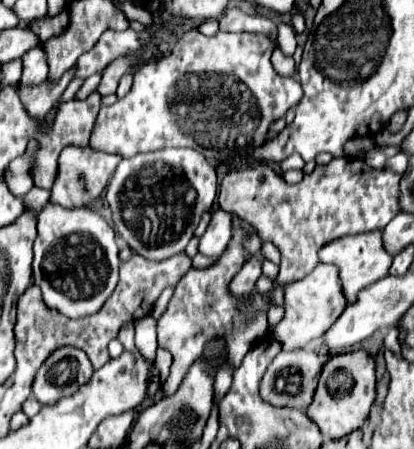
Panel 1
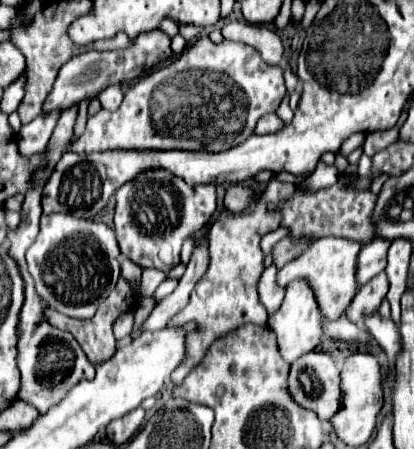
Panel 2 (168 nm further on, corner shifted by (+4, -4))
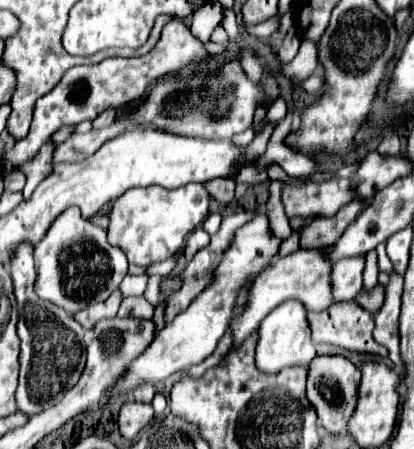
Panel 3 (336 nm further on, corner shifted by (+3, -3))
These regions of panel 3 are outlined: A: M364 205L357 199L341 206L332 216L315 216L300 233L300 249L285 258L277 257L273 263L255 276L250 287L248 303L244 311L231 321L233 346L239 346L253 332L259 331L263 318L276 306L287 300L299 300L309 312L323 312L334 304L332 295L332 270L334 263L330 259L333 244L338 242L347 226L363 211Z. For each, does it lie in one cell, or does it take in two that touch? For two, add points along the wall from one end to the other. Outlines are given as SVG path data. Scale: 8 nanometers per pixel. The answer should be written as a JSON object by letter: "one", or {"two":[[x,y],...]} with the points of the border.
{"A":{"two":[[332,246],[316,247],[300,249]]}}

